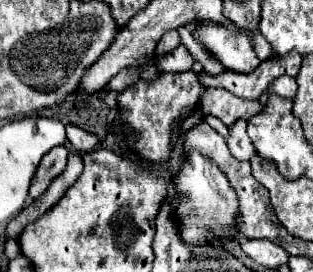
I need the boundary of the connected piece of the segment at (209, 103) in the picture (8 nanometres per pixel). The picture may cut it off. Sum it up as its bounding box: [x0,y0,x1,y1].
[200,88,262,126]

